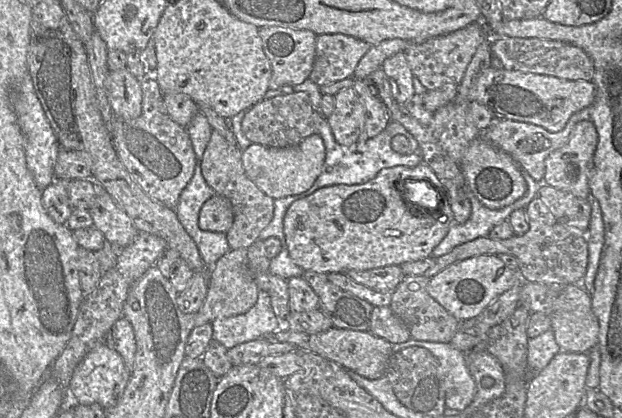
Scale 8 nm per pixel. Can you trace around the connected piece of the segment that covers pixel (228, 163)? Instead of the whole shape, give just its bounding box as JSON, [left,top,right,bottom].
[201,130,274,250]

